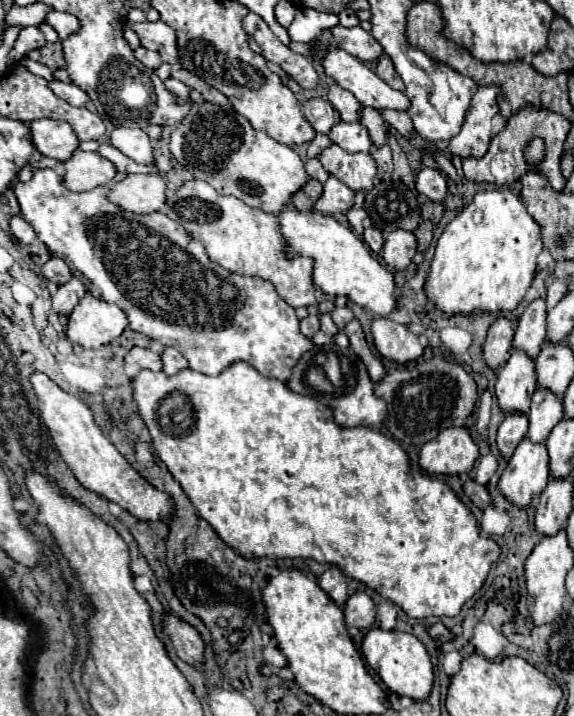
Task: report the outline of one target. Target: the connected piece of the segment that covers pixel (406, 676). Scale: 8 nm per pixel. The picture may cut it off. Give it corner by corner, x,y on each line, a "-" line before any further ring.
372,628
362,642
362,654
370,668
378,672
382,682
396,692
398,696
410,696
414,700
424,700
428,698
432,684
434,684
434,666
430,660
430,654
426,646
408,632
398,632
398,630
382,630
382,628

